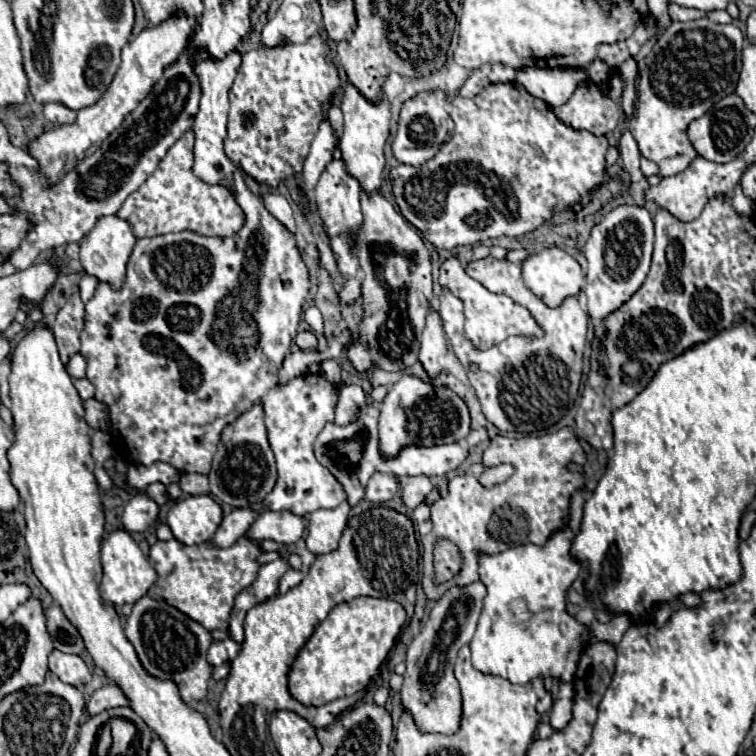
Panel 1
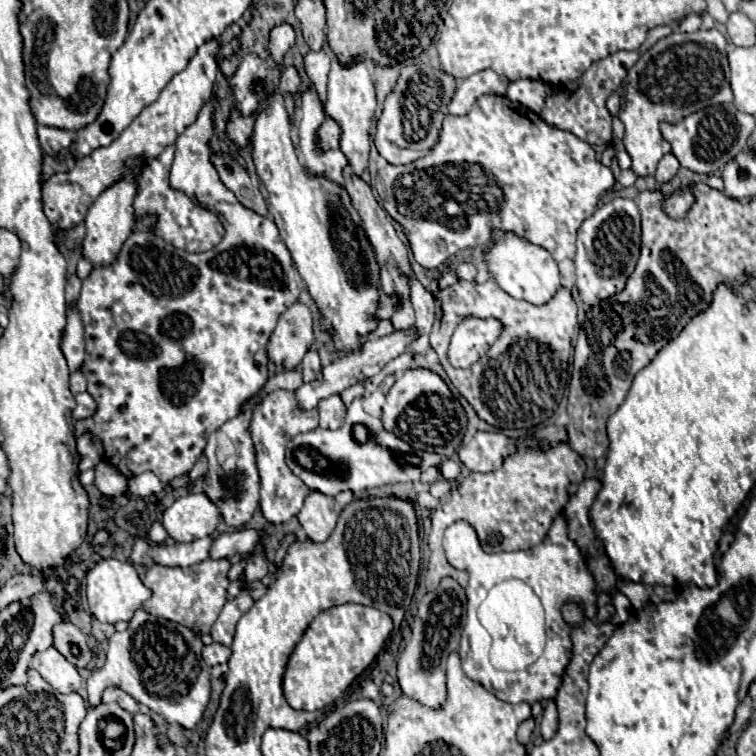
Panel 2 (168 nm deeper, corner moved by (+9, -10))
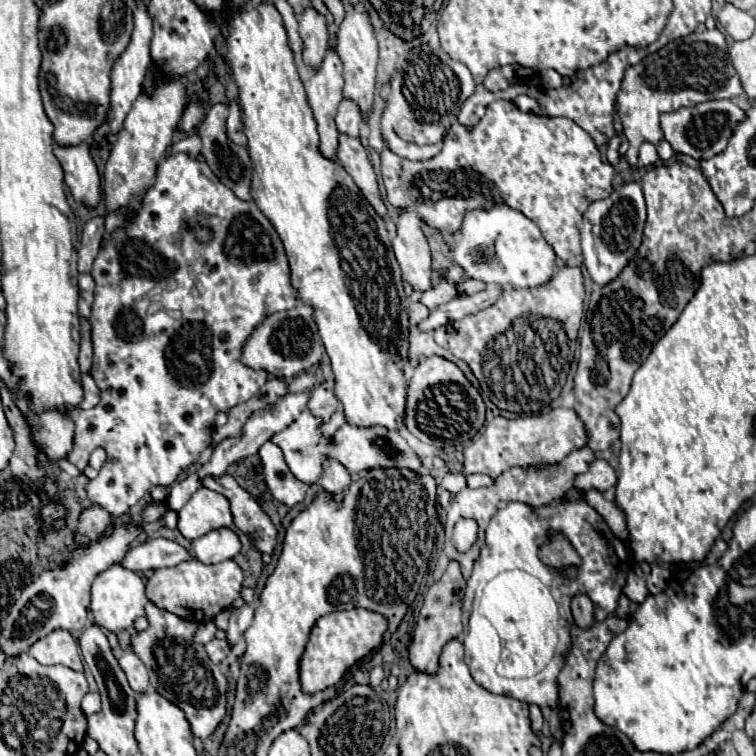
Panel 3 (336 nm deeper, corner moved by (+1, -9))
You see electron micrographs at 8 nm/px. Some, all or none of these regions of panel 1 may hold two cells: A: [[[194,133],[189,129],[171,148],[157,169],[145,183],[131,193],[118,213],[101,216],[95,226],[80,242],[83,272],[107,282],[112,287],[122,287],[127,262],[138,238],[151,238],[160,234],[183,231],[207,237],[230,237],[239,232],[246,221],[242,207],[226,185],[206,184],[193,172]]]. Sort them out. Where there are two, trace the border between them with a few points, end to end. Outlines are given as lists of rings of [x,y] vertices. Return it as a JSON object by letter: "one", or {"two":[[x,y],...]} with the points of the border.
{"A":{"two":[[117,215],[123,217],[130,224],[137,238]]}}

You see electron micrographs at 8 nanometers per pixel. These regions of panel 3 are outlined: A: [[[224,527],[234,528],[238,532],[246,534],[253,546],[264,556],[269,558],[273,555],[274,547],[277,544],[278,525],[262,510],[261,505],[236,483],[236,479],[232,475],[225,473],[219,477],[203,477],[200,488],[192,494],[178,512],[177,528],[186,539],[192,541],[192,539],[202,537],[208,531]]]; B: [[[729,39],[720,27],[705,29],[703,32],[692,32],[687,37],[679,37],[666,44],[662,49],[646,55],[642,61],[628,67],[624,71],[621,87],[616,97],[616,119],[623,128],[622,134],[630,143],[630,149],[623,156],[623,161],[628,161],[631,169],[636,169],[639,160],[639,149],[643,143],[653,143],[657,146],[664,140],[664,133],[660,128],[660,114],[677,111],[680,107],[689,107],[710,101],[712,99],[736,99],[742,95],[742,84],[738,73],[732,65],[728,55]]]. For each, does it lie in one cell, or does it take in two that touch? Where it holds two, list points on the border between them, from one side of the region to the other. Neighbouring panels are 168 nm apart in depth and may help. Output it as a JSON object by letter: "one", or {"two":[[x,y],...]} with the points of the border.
{"A":{"two":[[201,486],[216,490],[227,500],[234,527]]},"B":"one"}

